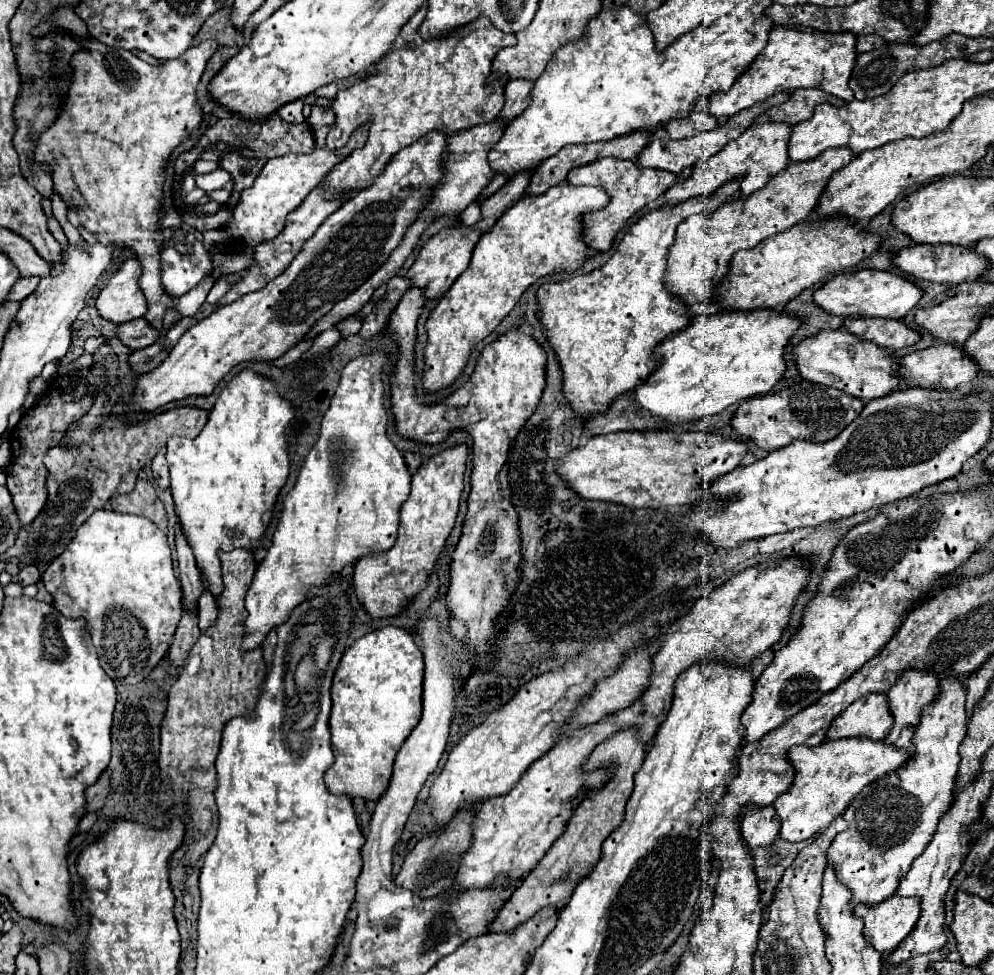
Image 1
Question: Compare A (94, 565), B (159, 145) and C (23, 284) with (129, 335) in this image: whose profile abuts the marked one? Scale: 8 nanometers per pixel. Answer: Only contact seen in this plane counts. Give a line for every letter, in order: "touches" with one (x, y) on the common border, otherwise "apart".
A: apart
B: touches (149, 324)
C: apart

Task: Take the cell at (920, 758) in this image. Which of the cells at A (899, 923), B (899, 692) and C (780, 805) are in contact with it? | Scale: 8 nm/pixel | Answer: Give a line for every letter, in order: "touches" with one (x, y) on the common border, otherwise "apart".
A: touches (875, 903)
B: touches (920, 717)
C: touches (873, 781)

